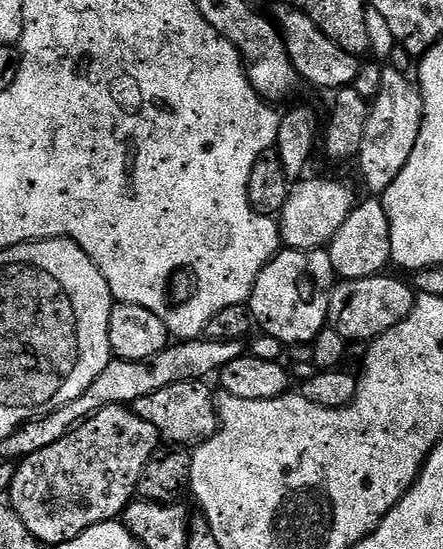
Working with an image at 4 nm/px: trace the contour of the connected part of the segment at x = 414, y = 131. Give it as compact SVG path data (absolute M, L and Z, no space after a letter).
M387 67L381 71L381 78L386 79L387 89L379 91L372 102L358 157L364 180L372 191L369 193L376 196L387 192L389 186L405 169L406 162L410 160L410 154L417 145L424 120L424 96L413 79L411 81L396 68Z

